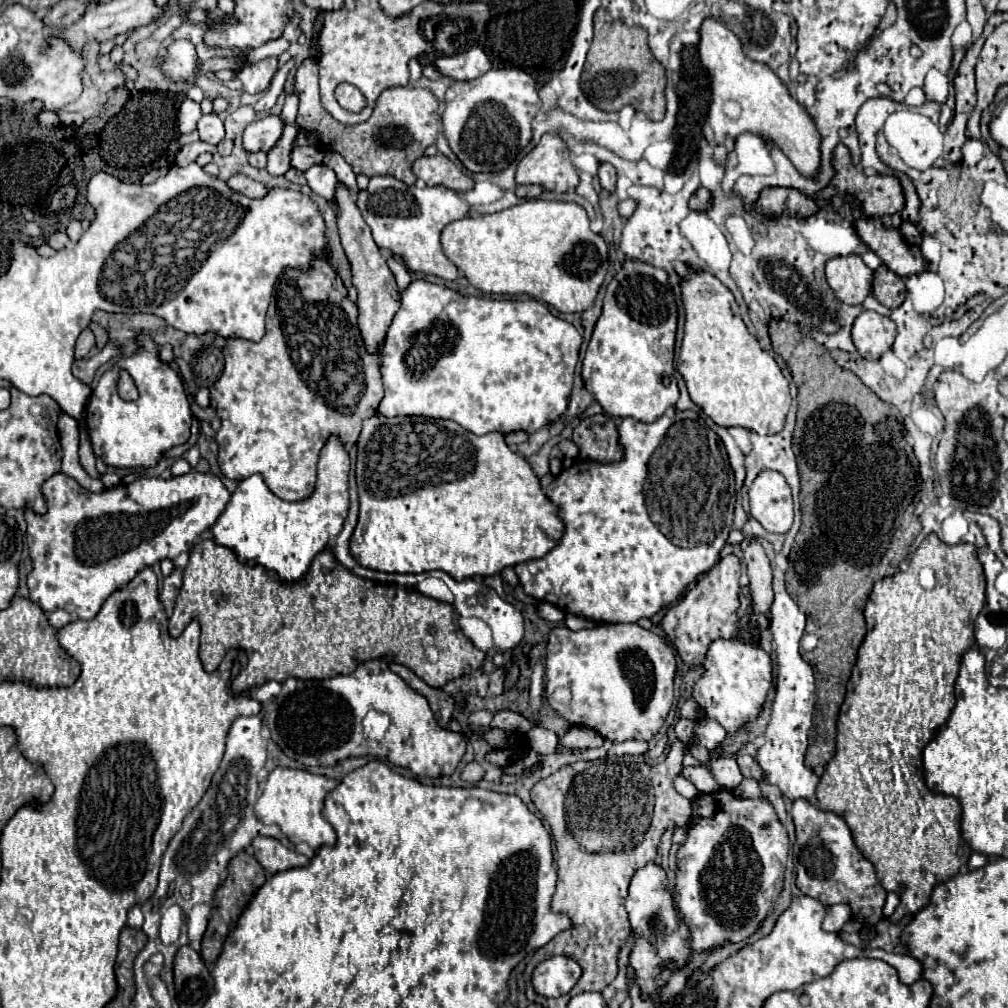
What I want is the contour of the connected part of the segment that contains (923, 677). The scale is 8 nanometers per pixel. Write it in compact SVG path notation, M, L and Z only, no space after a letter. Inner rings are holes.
M929 534L921 542L921 546L915 550L907 572L899 572L895 576L889 576L889 578L883 578L883 580L875 582L875 586L871 590L871 596L867 600L867 606L865 606L865 618L869 622L867 624L867 636L865 636L865 640L863 640L863 644L861 644L861 648L857 652L857 664L855 664L849 684L847 684L847 696L845 696L845 702L841 706L839 720L837 720L837 752L835 752L833 760L825 766L825 774L821 776L821 782L817 786L817 800L819 800L821 808L827 810L827 812L833 812L837 816L843 816L843 820L851 828L851 834L855 838L857 848L875 866L881 886L887 892L895 892L899 896L899 906L893 912L893 916L889 918L891 922L897 922L897 920L901 920L907 914L915 914L915 912L923 910L929 904L929 898L931 898L931 892L933 892L935 884L943 882L943 880L949 880L951 872L959 874L961 866L965 866L965 860L967 860L967 856L971 852L969 844L961 836L961 804L959 804L959 800L953 798L953 796L943 796L943 794L931 792L927 788L925 780L923 780L923 748L925 748L925 740L933 740L935 738L937 728L941 728L947 722L947 718L949 718L949 714L951 714L951 710L955 706L953 684L955 684L957 674L959 674L959 662L961 662L961 656L969 648L975 646L973 624L971 623L985 604L985 578L983 578L983 568L981 568L979 560L977 560L977 548L973 544L951 546L951 574L949 574L949 564L947 564L947 558L949 558L947 552L949 552L949 546L945 542L941 542L935 534ZM925 566L931 566L935 570L935 574L937 574L937 586L933 590L925 590L919 584L919 570L925 568Z

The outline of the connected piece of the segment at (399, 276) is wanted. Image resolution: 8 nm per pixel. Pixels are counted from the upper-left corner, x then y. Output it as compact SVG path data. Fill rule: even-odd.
M389 256L387 258L387 264L389 264L389 270L393 272L393 276L395 276L395 280L397 280L397 286L399 286L399 290L403 292L405 288L407 288L407 284L411 282L411 276L409 276L409 270L395 258L395 256Z

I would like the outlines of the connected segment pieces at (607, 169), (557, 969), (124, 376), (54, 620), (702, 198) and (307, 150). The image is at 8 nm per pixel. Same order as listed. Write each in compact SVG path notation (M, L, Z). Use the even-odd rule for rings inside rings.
M603 162L603 164L599 166L597 176L599 176L601 186L603 186L607 192L615 192L615 180L617 180L617 172L615 172L615 168L613 168L609 162Z
M553 956L551 960L541 962L533 972L533 986L543 996L561 996L567 994L581 976L579 964L565 956Z
M125 370L120 373L117 389L120 397L124 400L135 401L139 397L139 392L133 382L133 379Z
M55 610L55 612L51 612L49 614L49 624L53 626L53 628L61 628L61 626L65 626L65 624L69 624L71 622L71 616L65 612L65 610Z
M699 188L699 190L691 196L691 200L689 200L691 210L707 210L707 208L709 208L709 198L711 198L709 190L707 190L707 188Z
M301 146L291 152L291 166L297 170L307 170L313 164L323 162L323 150L319 146Z

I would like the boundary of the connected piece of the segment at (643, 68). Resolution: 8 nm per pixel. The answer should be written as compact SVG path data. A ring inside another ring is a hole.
M595 12L595 38L587 54L581 88L585 86L587 98L605 112L619 112L631 104L651 120L665 116L665 68L651 54L647 46L647 30L639 26L625 26L621 20L611 20L607 12ZM601 100L601 102L599 102Z

